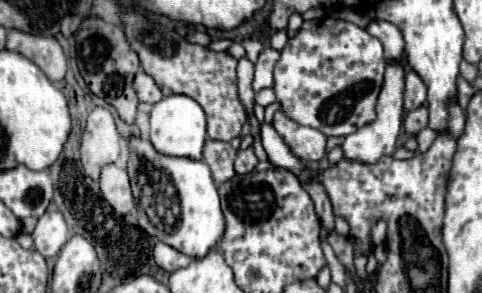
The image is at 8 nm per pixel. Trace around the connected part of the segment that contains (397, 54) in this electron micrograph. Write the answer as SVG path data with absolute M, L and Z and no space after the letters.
M370 21L366 31L382 41L386 61L398 61L402 57L404 37L402 37L402 33L400 33L400 29L396 25L392 25L388 21Z

